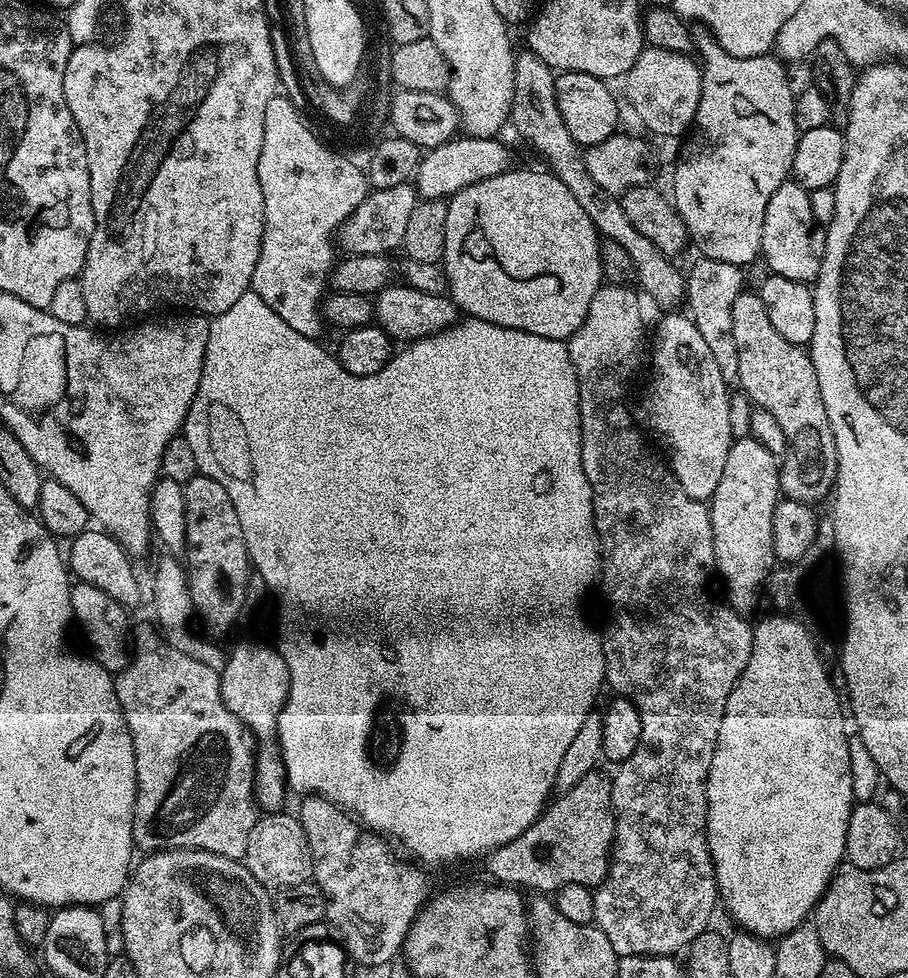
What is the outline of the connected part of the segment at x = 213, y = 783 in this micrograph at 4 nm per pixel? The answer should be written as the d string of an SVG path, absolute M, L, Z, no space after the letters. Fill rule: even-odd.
M155 623L134 632L134 651L126 667L115 673L116 693L130 730L136 767L136 801L132 815L132 843L141 853L168 848L197 848L243 861L250 830L258 819L254 803L254 744L244 722L227 709L220 689L220 672L182 654L168 644Z

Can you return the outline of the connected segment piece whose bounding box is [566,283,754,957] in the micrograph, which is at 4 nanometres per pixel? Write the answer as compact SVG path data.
M605 283L594 294L594 302L590 302L590 310L586 314L586 322L573 336L566 341L570 362L574 362L574 370L578 378L580 391L580 429L582 430L582 470L586 470L586 478L592 491L594 506L594 526L596 536L600 540L602 553L602 584L608 595L608 612L612 621L602 628L604 642L604 678L607 687L613 688L617 697L629 700L638 710L642 718L642 734L634 754L630 758L619 761L616 776L611 777L612 805L616 829L612 839L612 859L608 862L608 877L604 883L593 891L594 923L596 927L610 938L610 946L614 946L617 957L621 956L672 956L676 951L687 949L698 934L709 931L712 911L718 908L716 891L716 875L708 849L706 838L706 782L710 774L710 762L714 758L714 750L718 742L718 726L722 726L722 714L726 710L726 702L742 674L746 670L746 662L752 649L753 625L747 624L741 613L735 612L732 605L723 599L715 600L708 593L708 583L714 580L714 534L712 533L712 513L709 505L703 500L695 500L682 490L676 475L667 463L648 464L648 448L640 437L638 429L632 425L632 412L624 399L628 396L628 383L640 364L640 347L644 344L644 312L640 309L641 297L631 287L622 284Z

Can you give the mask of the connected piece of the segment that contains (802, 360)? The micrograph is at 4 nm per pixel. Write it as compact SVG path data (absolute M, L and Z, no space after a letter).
M745 290L738 294L738 298L734 298L734 343L738 346L739 387L755 407L770 410L782 428L782 434L786 434L788 451L779 461L781 493L787 499L813 506L819 505L819 500L827 501L836 486L836 439L830 430L830 418L826 418L826 406L822 406L818 374L814 370L811 355L801 345L786 342L786 338L774 330L770 314L766 314L766 306L756 290Z

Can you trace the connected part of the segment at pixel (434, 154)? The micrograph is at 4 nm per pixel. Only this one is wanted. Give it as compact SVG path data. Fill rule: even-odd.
M461 135L448 140L442 146L423 153L420 166L416 169L414 187L423 199L447 201L448 197L458 194L474 182L494 178L513 167L512 152L500 138L480 138Z

